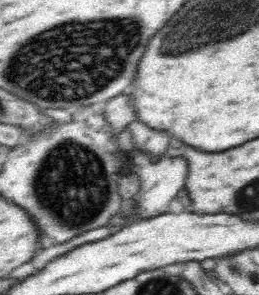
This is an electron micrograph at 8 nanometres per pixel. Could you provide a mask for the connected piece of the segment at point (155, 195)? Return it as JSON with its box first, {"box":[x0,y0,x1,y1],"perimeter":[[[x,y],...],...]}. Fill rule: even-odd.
{"box":[131,151,189,219],"perimeter":[[[138,151],[131,159],[131,169],[141,180],[141,190],[134,198],[138,201],[138,211],[140,213],[138,219],[143,219],[155,214],[165,214],[168,211],[170,201],[180,193],[180,189],[186,186],[189,161],[185,155],[180,153],[180,155],[164,155],[154,163],[147,159],[146,153]]]}

